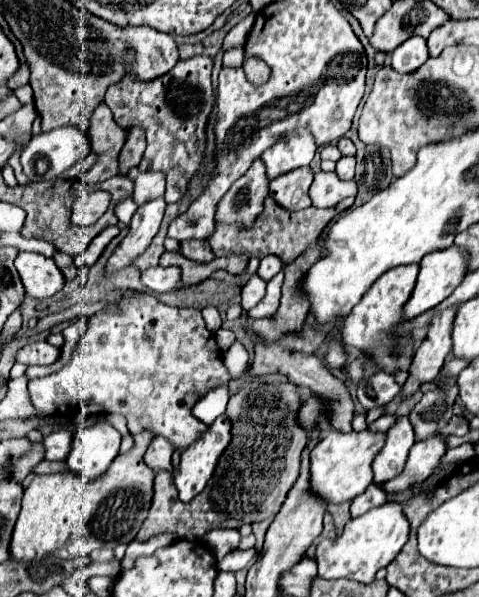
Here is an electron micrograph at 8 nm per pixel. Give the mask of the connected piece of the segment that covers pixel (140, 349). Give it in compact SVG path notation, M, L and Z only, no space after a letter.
M126 291L126 293L122 295L120 303L116 303L116 305L112 305L112 307L106 307L104 311L100 311L100 313L96 313L96 315L92 315L92 317L88 319L88 331L86 331L84 337L80 339L80 343L78 343L78 347L76 347L76 351L74 351L74 355L72 355L72 361L70 361L66 367L62 367L58 373L52 373L52 375L40 377L40 379L32 379L32 381L28 383L28 393L30 393L30 401L32 401L34 409L36 409L36 415L48 417L48 415L56 414L68 417L68 414L69 416L80 414L86 418L91 416L91 414L122 413L122 415L128 419L128 431L130 431L132 435L142 431L152 431L152 433L156 433L156 435L166 437L166 439L174 445L174 449L182 453L182 451L186 451L192 443L196 443L196 439L202 435L202 431L208 429L206 423L202 423L198 417L194 417L192 407L194 407L210 389L220 387L220 385L228 383L230 379L232 379L232 377L230 377L228 369L226 369L224 363L222 363L222 353L220 353L220 349L218 349L218 345L216 345L216 341L214 341L214 335L206 329L200 311L196 311L196 309L170 307L170 305L158 301L152 293Z

